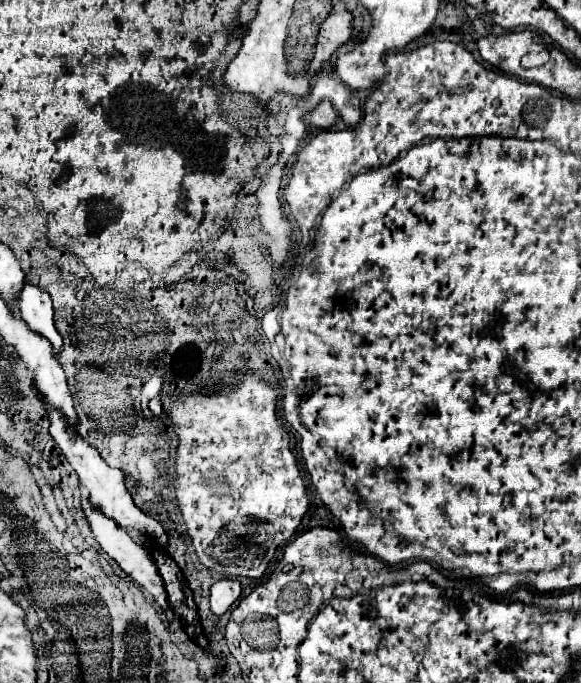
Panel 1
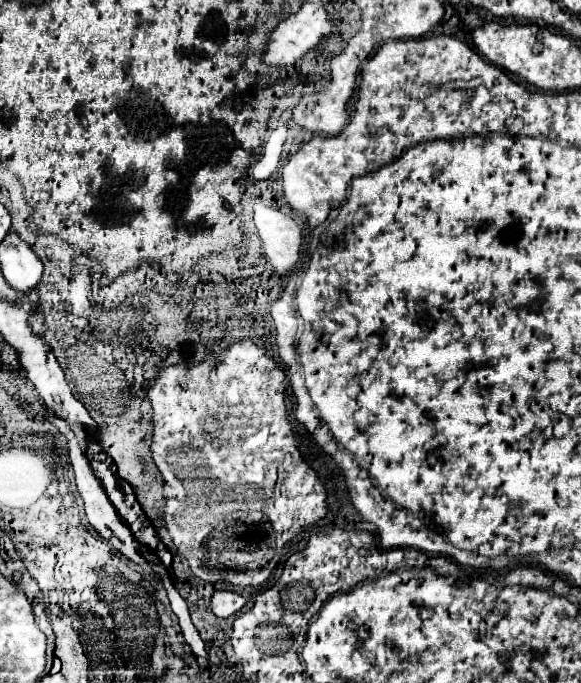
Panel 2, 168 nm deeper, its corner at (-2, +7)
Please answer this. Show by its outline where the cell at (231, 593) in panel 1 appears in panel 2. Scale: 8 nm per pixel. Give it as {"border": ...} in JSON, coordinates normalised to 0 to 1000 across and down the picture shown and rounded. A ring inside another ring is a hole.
{"border":[[[370,865],[363,874],[363,895],[373,903],[398,903],[401,898],[408,898],[418,886],[425,883],[425,877],[415,868],[404,865]]]}

